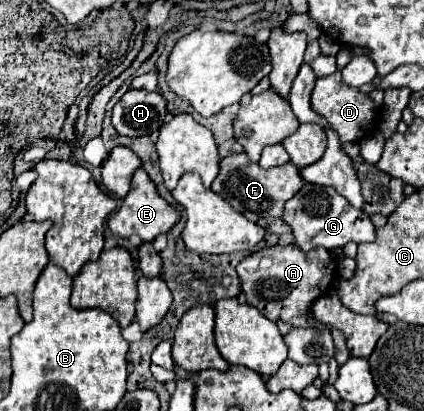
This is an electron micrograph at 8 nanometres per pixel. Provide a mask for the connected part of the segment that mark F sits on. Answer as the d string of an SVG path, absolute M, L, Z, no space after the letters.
M245 153L229 155L219 163L219 175L211 185L219 197L223 197L235 211L243 213L249 221L259 221L265 217L281 217L283 205L289 197L293 197L303 185L299 169L293 163L285 163L279 167L263 169L257 163L251 163Z

